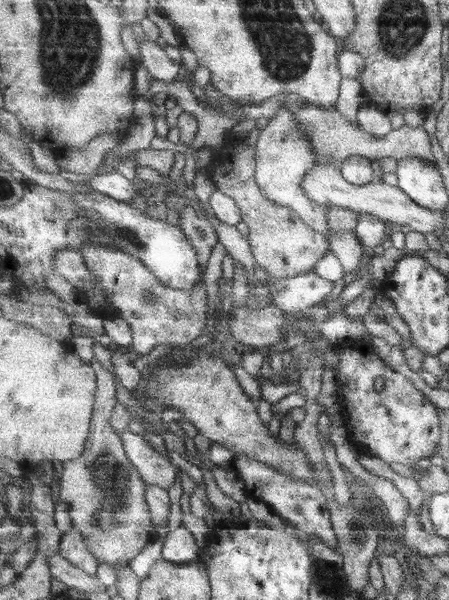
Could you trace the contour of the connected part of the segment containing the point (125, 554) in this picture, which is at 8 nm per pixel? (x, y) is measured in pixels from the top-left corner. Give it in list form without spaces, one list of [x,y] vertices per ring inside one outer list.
[[[94,359],[92,368],[97,374],[98,392],[95,400],[95,411],[91,422],[91,434],[87,438],[87,450],[82,458],[64,462],[64,472],[58,476],[60,480],[60,496],[68,508],[73,529],[80,532],[91,552],[100,560],[112,567],[126,567],[132,563],[147,545],[155,538],[155,528],[152,526],[151,510],[148,507],[148,482],[143,480],[139,469],[132,464],[125,451],[122,437],[113,428],[111,420],[115,412],[116,379],[110,370]]]

